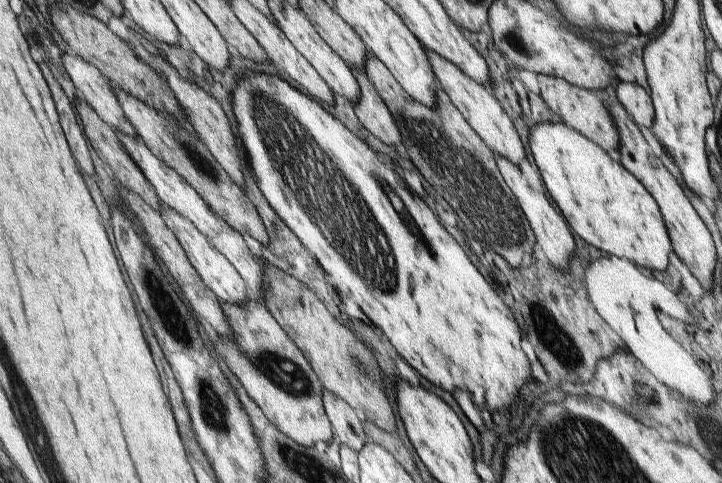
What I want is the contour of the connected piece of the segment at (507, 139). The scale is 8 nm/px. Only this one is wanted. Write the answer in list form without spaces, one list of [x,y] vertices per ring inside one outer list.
[[[425,49],[425,53],[429,57],[430,66],[433,67],[440,88],[446,91],[452,104],[462,113],[468,124],[480,135],[480,138],[494,154],[498,153],[519,166],[520,162],[526,158],[526,149],[518,132],[516,132],[516,128],[514,128],[514,124],[512,124],[512,120],[502,110],[498,100],[482,86],[482,83],[478,84],[478,81],[470,78],[458,65],[450,62],[441,54],[430,49]]]

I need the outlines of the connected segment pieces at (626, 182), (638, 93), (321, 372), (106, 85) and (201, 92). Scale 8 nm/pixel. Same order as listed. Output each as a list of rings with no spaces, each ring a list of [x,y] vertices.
[[[544,122],[532,125],[530,145],[548,194],[556,202],[566,222],[584,242],[609,255],[628,259],[636,266],[644,266],[659,273],[665,272],[673,241],[668,238],[668,231],[656,200],[631,172],[620,162],[614,162],[608,153],[604,152],[603,147],[564,123]]]
[[[616,80],[614,84],[615,98],[628,111],[629,115],[638,126],[652,128],[655,108],[650,93],[644,90],[638,83],[625,83]]]
[[[266,261],[265,284],[263,290],[265,305],[284,332],[305,353],[310,366],[324,384],[324,390],[329,390],[350,403],[350,406],[359,409],[367,421],[375,422],[378,428],[391,433],[396,431],[394,412],[376,380],[382,378],[382,374],[372,352],[362,342],[358,342],[358,338],[326,310],[328,307],[324,302],[320,302],[318,296],[314,296],[314,291],[311,291],[305,283],[268,261]]]
[[[75,52],[63,54],[63,63],[67,68],[79,95],[90,102],[92,106],[118,130],[137,136],[134,124],[115,93],[112,81],[93,62],[87,61]]]
[[[156,55],[150,59],[148,66],[152,70],[157,71],[157,75],[166,81],[171,92],[174,93],[180,108],[185,113],[188,124],[201,138],[201,141],[209,147],[214,158],[217,158],[217,161],[225,167],[230,176],[234,178],[234,181],[245,185],[244,174],[242,174],[242,169],[240,168],[241,162],[240,156],[238,156],[238,146],[236,146],[236,136],[234,136],[234,132],[230,128],[228,116],[224,113],[220,103],[197,83],[187,81],[184,77],[181,77],[170,59],[165,59],[162,55]]]

